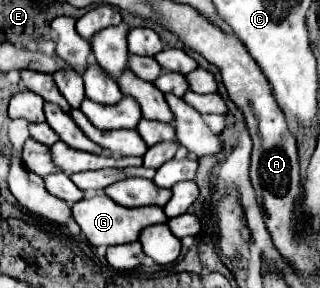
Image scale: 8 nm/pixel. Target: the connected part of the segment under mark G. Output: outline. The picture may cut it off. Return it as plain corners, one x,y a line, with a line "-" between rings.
95,194
91,198
83,198
71,206
75,222
81,226
81,232
93,246
111,246
111,244
127,244
139,238
139,232
153,224
167,222
163,208
125,208
115,204
105,194

